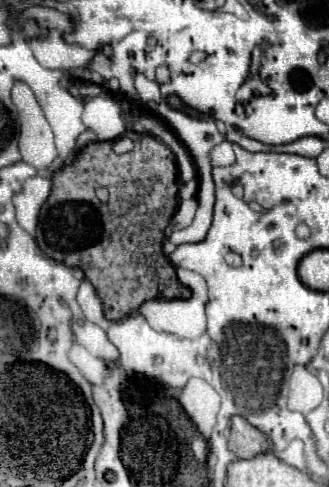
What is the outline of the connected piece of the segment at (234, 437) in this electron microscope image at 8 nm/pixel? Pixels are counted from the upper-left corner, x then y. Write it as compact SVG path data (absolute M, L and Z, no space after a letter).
M234 416L228 448L238 458L252 458L252 456L256 456L260 452L272 450L272 442L260 430L250 426L242 416Z

